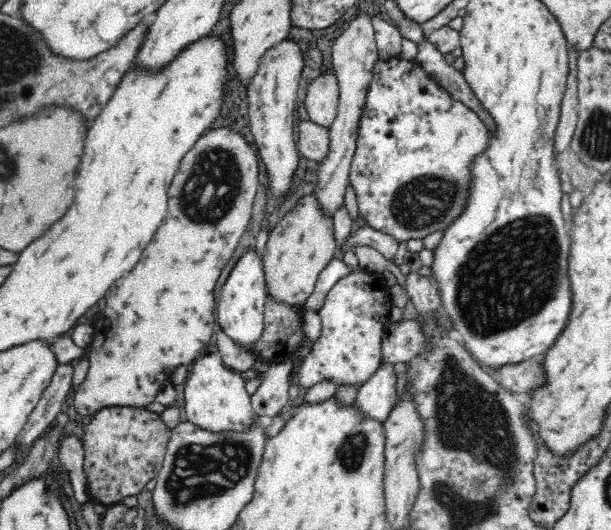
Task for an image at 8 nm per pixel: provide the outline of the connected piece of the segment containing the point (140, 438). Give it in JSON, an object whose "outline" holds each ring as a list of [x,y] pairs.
{"outline":[[[105,407],[94,414],[84,428],[83,472],[87,480],[88,499],[92,503],[112,506],[125,497],[138,495],[149,481],[156,479],[161,470],[167,450],[171,429],[164,424],[160,414],[149,410],[137,410],[135,407]]]}

